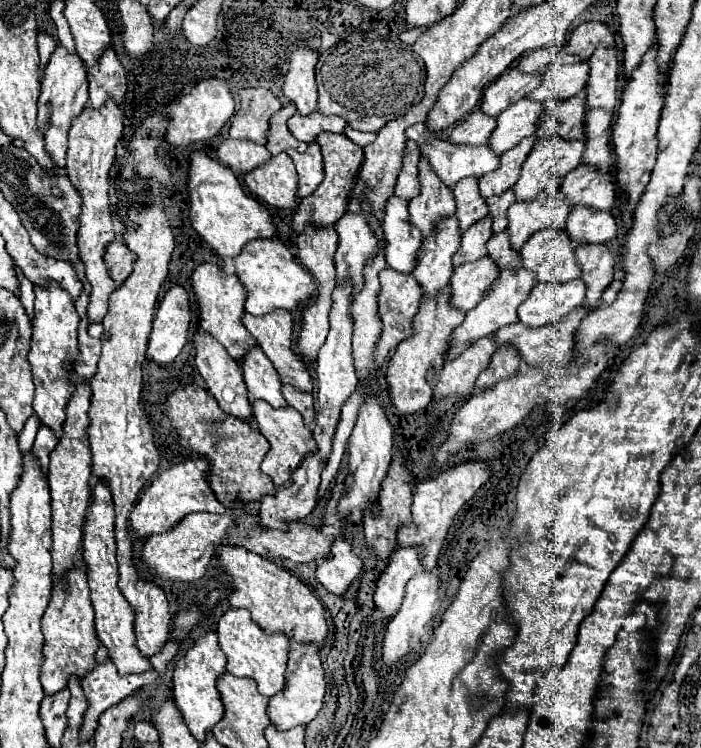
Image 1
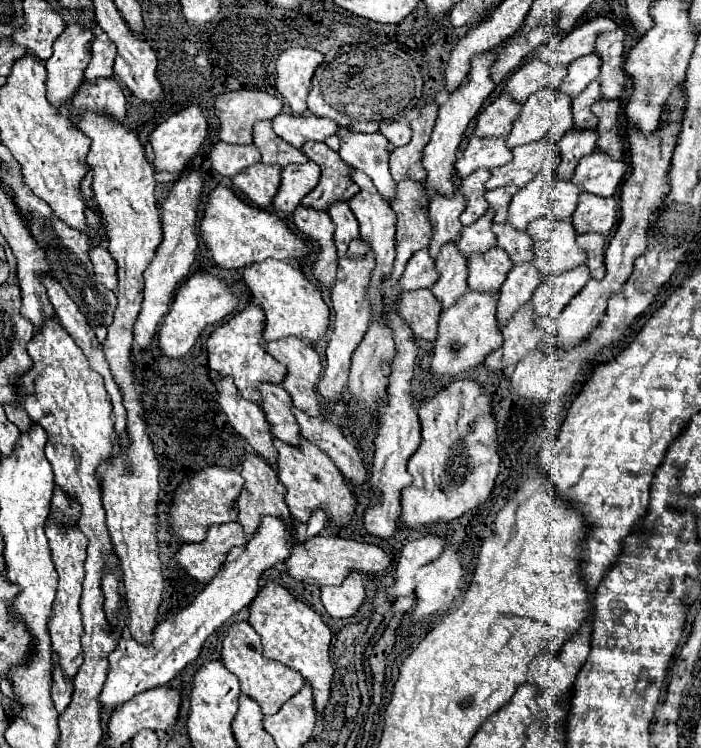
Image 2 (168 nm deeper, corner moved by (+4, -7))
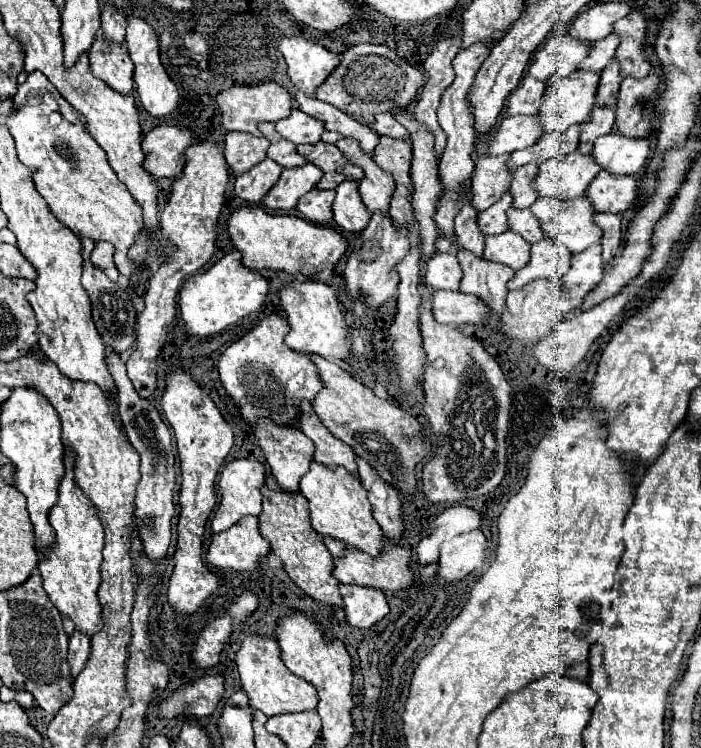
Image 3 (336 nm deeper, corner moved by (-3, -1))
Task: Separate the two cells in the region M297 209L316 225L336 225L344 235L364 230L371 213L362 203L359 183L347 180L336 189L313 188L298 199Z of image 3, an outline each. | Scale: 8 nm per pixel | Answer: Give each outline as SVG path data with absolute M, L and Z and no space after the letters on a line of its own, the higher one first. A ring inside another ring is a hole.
M347 180L335 189L335 200L332 204L333 224L344 235L355 235L364 230L371 218L371 213L362 203L359 194L359 183Z
M313 188L298 199L297 209L308 221L316 225L333 224L332 204L335 200L335 189L318 190Z

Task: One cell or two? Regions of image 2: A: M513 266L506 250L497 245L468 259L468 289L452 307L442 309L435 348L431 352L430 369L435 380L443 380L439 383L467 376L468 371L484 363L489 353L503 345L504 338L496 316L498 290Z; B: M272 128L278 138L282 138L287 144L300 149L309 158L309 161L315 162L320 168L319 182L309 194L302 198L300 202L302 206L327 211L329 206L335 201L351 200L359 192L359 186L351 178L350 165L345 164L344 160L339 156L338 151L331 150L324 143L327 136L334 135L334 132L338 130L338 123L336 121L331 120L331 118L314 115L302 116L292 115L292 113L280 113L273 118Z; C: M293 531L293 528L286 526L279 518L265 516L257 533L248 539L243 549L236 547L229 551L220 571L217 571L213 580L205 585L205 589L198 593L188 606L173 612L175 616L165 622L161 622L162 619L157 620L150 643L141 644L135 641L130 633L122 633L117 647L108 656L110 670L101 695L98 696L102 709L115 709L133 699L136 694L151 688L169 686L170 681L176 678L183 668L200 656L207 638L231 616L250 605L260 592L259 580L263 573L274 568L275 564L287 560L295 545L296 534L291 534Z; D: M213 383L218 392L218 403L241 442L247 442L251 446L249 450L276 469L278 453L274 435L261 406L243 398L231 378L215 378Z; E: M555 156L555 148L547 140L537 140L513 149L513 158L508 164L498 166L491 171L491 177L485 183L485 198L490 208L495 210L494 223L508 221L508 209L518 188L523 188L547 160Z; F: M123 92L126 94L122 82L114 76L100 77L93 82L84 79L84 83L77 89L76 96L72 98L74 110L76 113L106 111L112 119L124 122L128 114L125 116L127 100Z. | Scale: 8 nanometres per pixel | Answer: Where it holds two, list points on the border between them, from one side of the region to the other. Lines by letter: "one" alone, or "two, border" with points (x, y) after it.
A: two, border (467, 289), (482, 291), (497, 291)
B: two, border (323, 142), (309, 140), (299, 148)
C: one
D: one
E: two, border (517, 188), (513, 184), (507, 184), (486, 191)
F: one

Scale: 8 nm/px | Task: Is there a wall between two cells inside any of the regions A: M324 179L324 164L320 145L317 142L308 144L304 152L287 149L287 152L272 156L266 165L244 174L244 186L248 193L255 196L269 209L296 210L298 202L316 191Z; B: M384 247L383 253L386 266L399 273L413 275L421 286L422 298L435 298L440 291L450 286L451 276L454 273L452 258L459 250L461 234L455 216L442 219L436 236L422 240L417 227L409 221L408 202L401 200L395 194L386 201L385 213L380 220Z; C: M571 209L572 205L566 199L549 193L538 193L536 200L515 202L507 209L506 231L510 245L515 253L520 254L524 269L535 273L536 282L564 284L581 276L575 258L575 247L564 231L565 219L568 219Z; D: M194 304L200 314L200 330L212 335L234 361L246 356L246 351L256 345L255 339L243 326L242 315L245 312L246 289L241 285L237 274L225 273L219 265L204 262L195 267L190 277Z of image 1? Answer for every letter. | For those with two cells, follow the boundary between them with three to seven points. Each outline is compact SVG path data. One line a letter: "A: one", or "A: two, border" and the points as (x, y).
A: two, border (287, 152), (286, 154), (291, 159), (297, 173), (296, 194), (300, 198)
B: two, border (422, 240), (416, 257), (410, 273)
C: two, border (563, 230), (554, 226), (540, 228), (522, 245), (520, 253)
D: one

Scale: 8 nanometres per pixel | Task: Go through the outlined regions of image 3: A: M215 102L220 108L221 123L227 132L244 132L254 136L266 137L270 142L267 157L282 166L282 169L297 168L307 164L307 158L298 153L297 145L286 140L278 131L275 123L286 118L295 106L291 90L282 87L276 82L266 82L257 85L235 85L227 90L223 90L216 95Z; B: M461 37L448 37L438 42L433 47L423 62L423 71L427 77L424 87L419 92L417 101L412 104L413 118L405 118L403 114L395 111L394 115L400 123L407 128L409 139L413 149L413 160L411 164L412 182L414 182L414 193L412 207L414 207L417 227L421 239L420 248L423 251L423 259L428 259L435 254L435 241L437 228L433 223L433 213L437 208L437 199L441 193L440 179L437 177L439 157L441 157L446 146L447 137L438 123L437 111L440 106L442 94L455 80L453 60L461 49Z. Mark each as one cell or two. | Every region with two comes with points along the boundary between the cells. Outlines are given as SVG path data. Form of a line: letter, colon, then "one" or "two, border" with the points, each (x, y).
A: two, border (274, 123), (272, 121), (262, 121), (256, 127), (261, 134)
B: two, border (413, 117), (432, 135), (432, 151), (438, 157)

